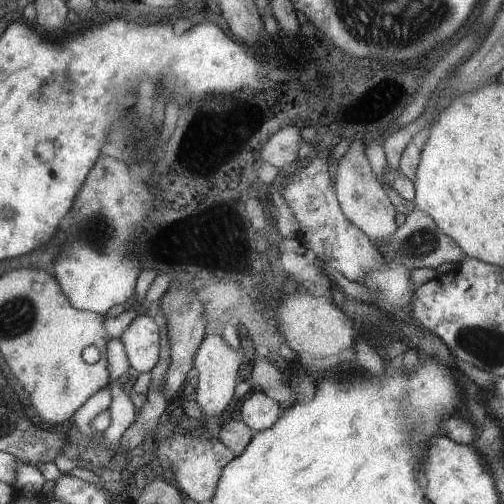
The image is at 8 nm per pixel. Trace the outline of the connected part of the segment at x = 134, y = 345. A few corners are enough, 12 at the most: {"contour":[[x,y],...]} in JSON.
{"contour":[[137,316],[120,340],[137,374],[156,366],[161,336],[155,319]]}

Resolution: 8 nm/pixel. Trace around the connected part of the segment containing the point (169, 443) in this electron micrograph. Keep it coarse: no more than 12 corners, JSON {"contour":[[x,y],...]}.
{"contour":[[206,431],[164,439],[155,463],[189,498],[215,496],[236,457]]}

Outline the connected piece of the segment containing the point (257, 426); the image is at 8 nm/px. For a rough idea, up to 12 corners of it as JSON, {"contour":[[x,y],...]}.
{"contour":[[261,390],[245,398],[241,419],[255,432],[280,418],[279,403]]}

